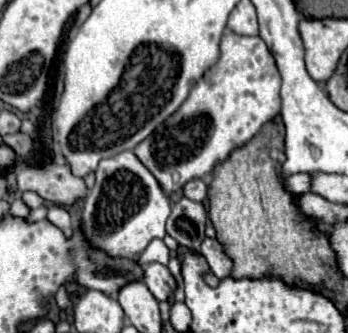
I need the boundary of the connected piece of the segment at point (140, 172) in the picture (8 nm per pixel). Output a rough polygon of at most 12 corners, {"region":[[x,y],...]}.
{"region":[[131,150],[103,158],[81,230],[135,258],[167,234],[171,198]]}

